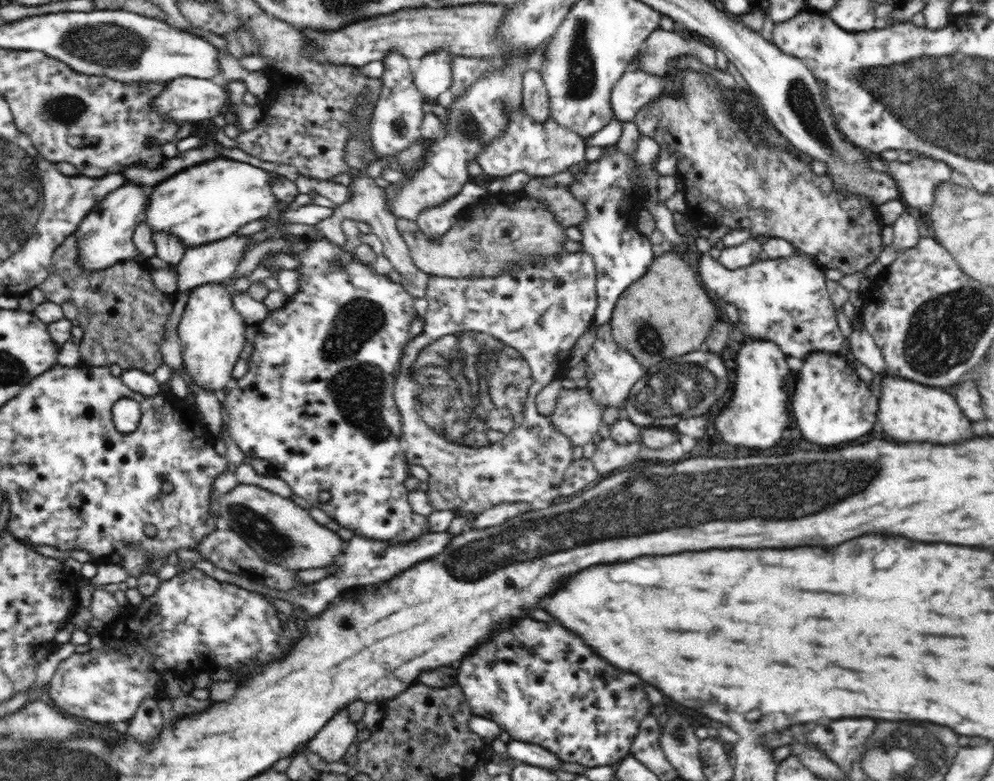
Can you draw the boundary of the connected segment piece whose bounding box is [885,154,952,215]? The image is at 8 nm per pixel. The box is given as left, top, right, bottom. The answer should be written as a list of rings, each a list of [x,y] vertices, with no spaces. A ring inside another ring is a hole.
[[[913,154],[910,162],[887,161],[886,172],[894,177],[897,187],[901,191],[900,200],[904,202],[907,208],[915,212],[915,214],[928,214],[934,206],[936,200],[936,186],[940,182],[948,182],[952,176],[952,169],[942,160],[936,160],[920,154]]]

